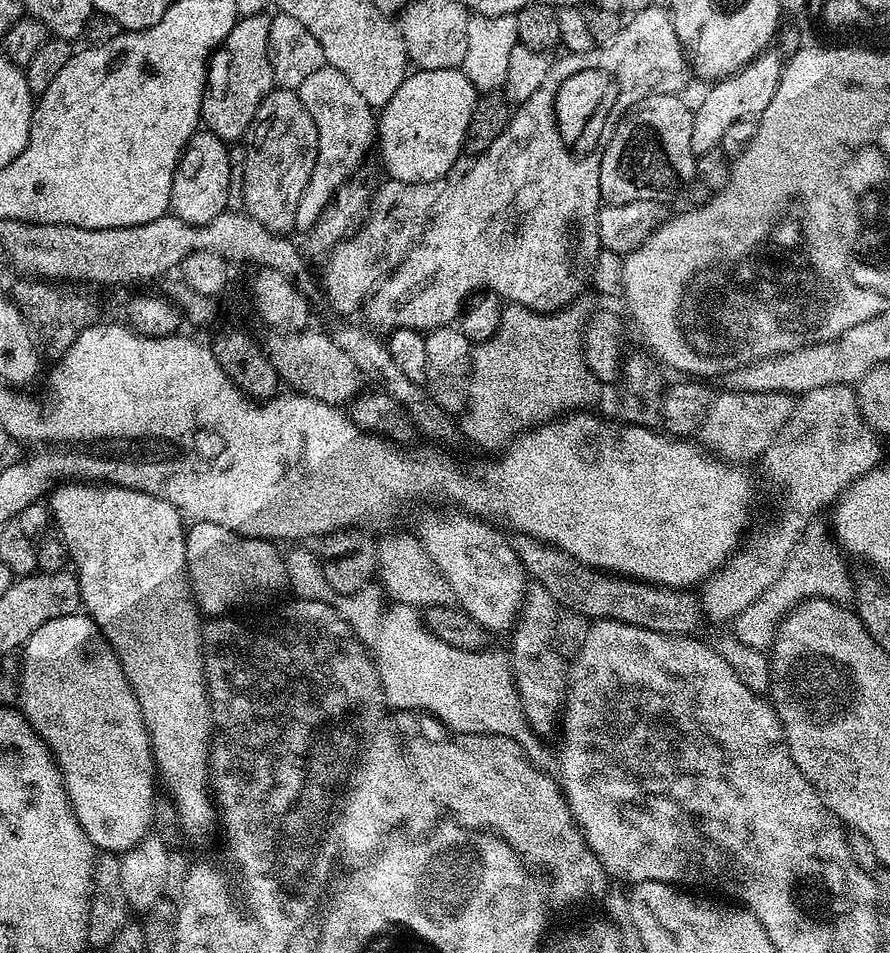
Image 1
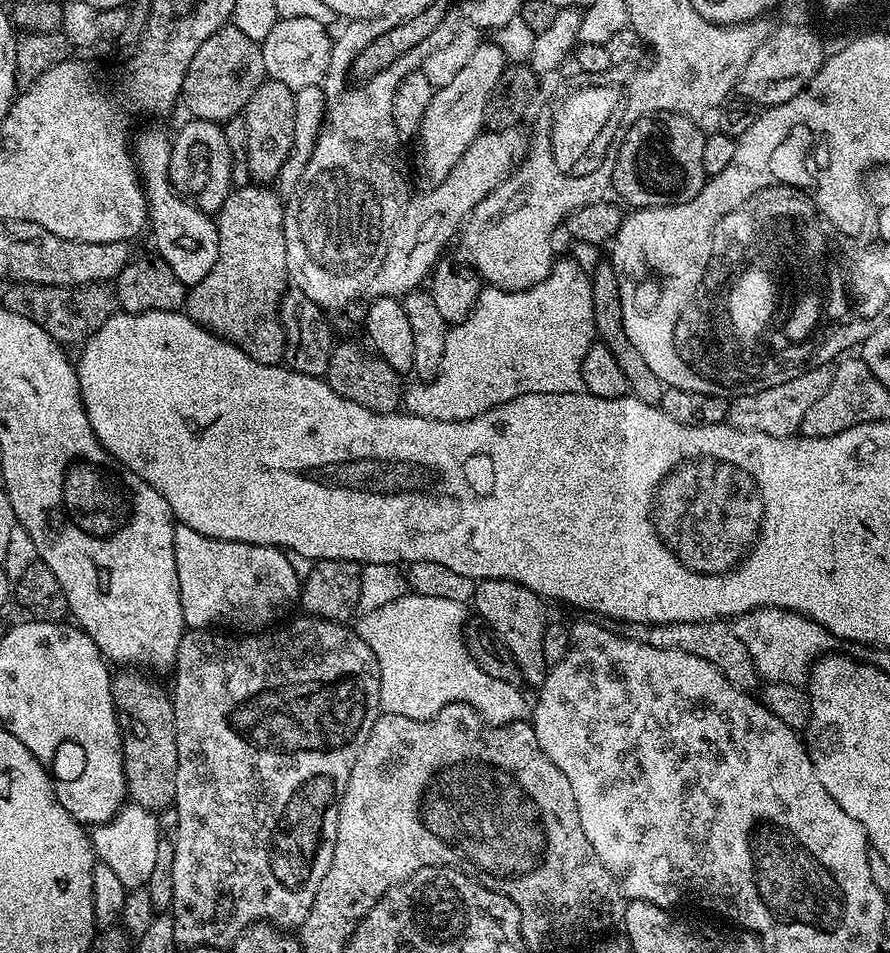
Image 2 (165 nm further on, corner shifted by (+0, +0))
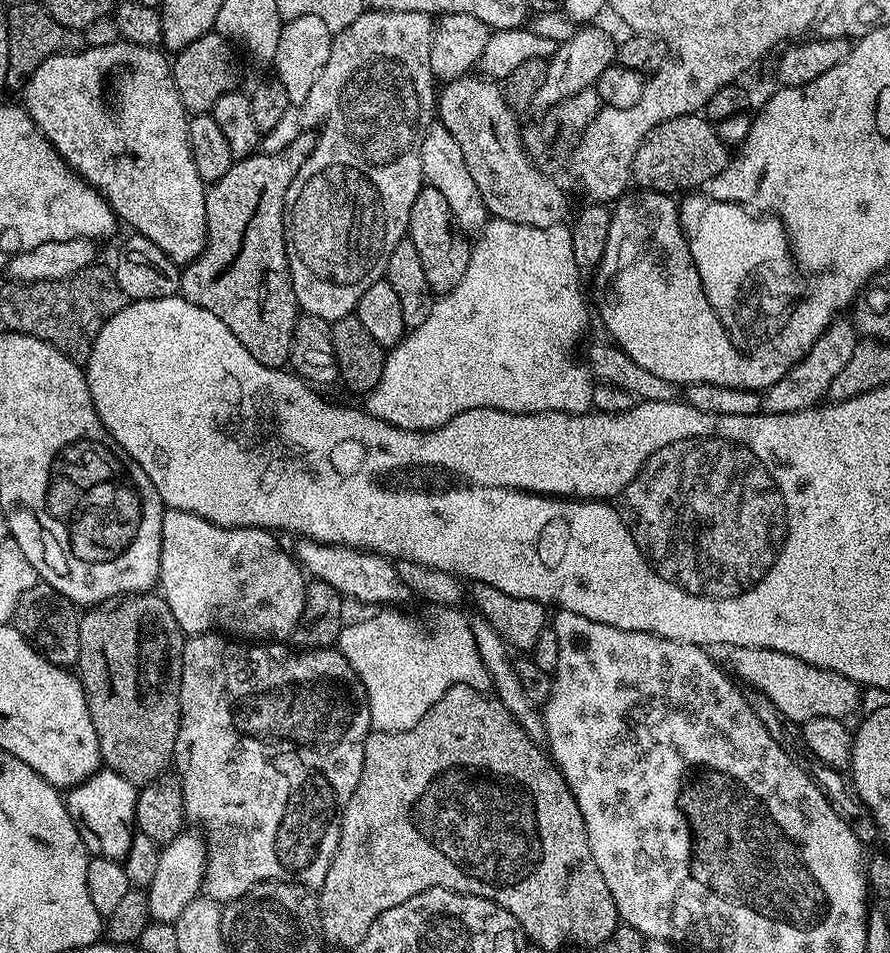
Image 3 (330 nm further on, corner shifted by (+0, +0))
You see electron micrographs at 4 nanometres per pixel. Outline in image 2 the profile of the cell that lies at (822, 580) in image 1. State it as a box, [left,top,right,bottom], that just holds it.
[731,608,834,685]

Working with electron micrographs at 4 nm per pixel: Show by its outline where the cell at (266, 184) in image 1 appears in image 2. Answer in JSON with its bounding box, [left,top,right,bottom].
[242,78,295,186]

